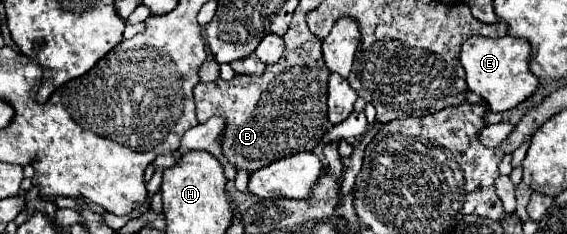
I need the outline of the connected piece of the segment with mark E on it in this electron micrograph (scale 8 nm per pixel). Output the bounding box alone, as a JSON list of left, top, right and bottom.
[461,36,539,112]

